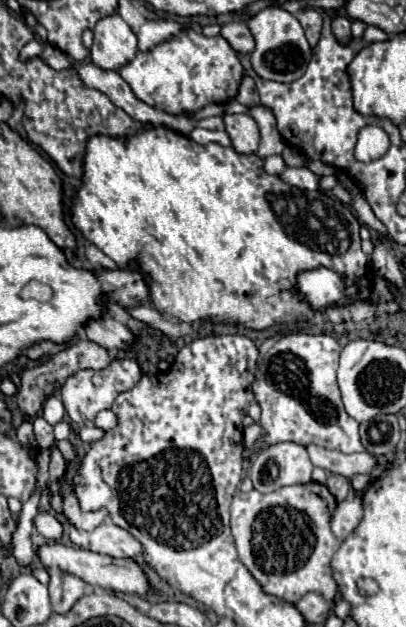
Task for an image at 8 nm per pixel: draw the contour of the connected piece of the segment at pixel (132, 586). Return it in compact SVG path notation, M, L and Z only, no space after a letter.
M64 544L42 546L38 556L40 556L42 566L46 566L46 568L58 566L62 570L68 570L70 574L82 578L86 584L92 584L92 586L100 586L100 588L108 588L108 590L124 592L124 594L138 594L138 596L144 596L150 590L148 576L142 572L140 564L136 564L132 558L120 558L118 560L118 558L112 558L112 556L82 550L82 548L68 548Z

